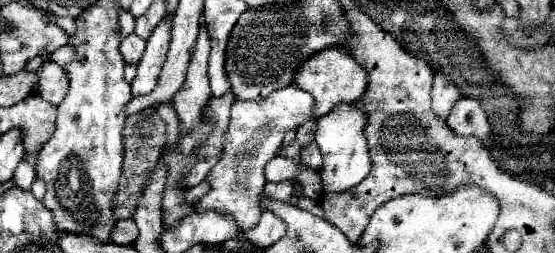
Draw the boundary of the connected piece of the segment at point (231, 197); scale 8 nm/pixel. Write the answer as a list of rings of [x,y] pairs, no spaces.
[[[288,85],[268,95],[262,101],[236,101],[232,107],[232,117],[228,131],[224,135],[224,149],[220,161],[208,173],[210,191],[196,201],[196,211],[218,211],[228,213],[240,225],[240,231],[248,231],[256,225],[262,211],[260,193],[264,193],[264,167],[276,157],[276,149],[284,139],[284,133],[298,129],[302,123],[312,119],[312,95],[304,93],[300,87]]]

